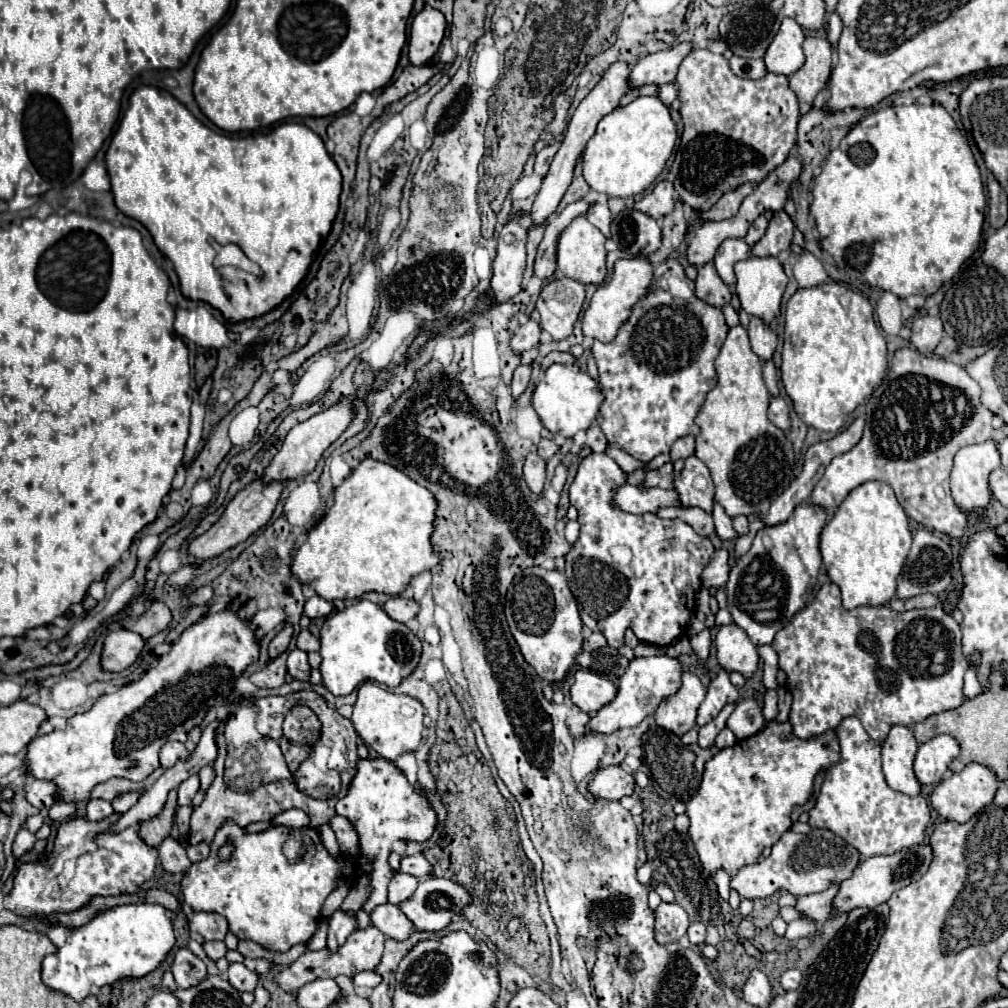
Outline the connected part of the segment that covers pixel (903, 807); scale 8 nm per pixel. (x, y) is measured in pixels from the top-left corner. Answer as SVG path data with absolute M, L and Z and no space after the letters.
M844 718L834 732L840 742L840 760L828 768L816 804L808 812L808 824L812 828L826 826L846 838L846 842L858 848L862 860L876 854L894 854L924 842L924 830L930 822L930 808L924 796L906 796L886 784L880 764L880 744L866 734L858 718Z

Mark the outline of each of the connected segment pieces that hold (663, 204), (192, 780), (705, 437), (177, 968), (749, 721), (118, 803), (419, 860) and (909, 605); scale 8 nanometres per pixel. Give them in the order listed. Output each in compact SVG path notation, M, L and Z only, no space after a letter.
M668 180L658 182L640 202L634 204L634 208L644 212L644 214L650 214L652 218L662 218L662 216L670 214L674 208L672 182L668 182Z
M190 776L188 780L184 780L180 786L178 786L178 806L190 806L194 794L198 792L200 788L200 780L198 776Z
M742 326L730 328L726 342L720 350L720 356L716 358L716 372L718 372L718 384L708 392L706 402L702 404L696 416L696 424L702 430L696 436L696 456L710 468L714 488L716 488L714 500L724 506L728 516L766 514L772 500L778 494L782 494L786 486L786 478L788 478L788 484L794 478L794 450L786 434L778 430L766 416L770 394L762 380L762 362L750 348L746 328Z
M180 948L174 956L172 974L180 988L190 988L190 986L196 986L202 978L206 978L206 966L188 948Z
M740 700L730 714L726 726L736 734L738 741L750 738L760 732L760 728L765 725L762 707L756 704L756 700Z
M130 790L130 792L124 792L124 794L120 794L120 796L116 796L116 798L112 800L112 806L114 806L116 812L124 814L124 812L128 812L128 810L140 800L142 794L144 794L144 790Z
M422 854L404 856L400 860L400 872L412 874L416 878L426 878L426 876L430 876L430 864L426 862L426 858L422 858Z
M920 594L920 596L914 596L914 598L908 598L906 600L906 610L912 610L912 608L932 608L940 602L940 598L936 594Z

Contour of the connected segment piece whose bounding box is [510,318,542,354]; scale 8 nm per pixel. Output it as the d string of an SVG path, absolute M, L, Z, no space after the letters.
M530 318L530 320L528 320L526 324L522 324L522 326L518 328L518 332L514 334L514 338L512 338L512 342L510 342L512 350L516 350L516 352L522 354L524 350L534 348L534 346L538 344L538 340L540 340L540 332L542 332L540 324Z

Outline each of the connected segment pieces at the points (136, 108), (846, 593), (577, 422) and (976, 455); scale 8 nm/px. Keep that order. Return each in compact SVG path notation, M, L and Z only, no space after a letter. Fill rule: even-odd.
M138 86L130 94L128 108L110 140L104 160L118 210L130 218L136 218L150 230L160 252L172 260L180 278L182 294L186 298L212 304L232 322L258 318L292 294L292 290L306 276L320 242L332 228L342 192L342 174L338 166L334 166L322 138L308 126L282 122L266 134L230 138L204 126L168 90L154 86ZM194 223L200 225L202 234L206 232L204 238L198 238L198 232L194 234ZM210 237L220 245L226 244L216 246L216 260L214 248L208 242ZM228 264L252 274L260 274L260 264L262 276L233 273L233 268Z
M866 482L852 490L844 502L836 508L832 518L826 522L820 534L820 554L824 568L834 584L838 584L842 592L842 606L852 610L856 606L880 606L888 604L896 594L896 578L906 562L906 554L910 550L912 534L908 528L908 516L904 514L900 502L896 500L894 490L886 482Z
M552 364L544 374L542 380L536 384L532 394L532 406L538 412L542 424L552 434L562 434L572 438L578 430L588 430L588 426L596 420L598 410L602 404L602 390L596 380L592 380L586 372L582 372L576 364Z
M994 440L964 446L954 456L950 488L960 508L974 512L990 500L988 476L1000 466L1000 452Z

